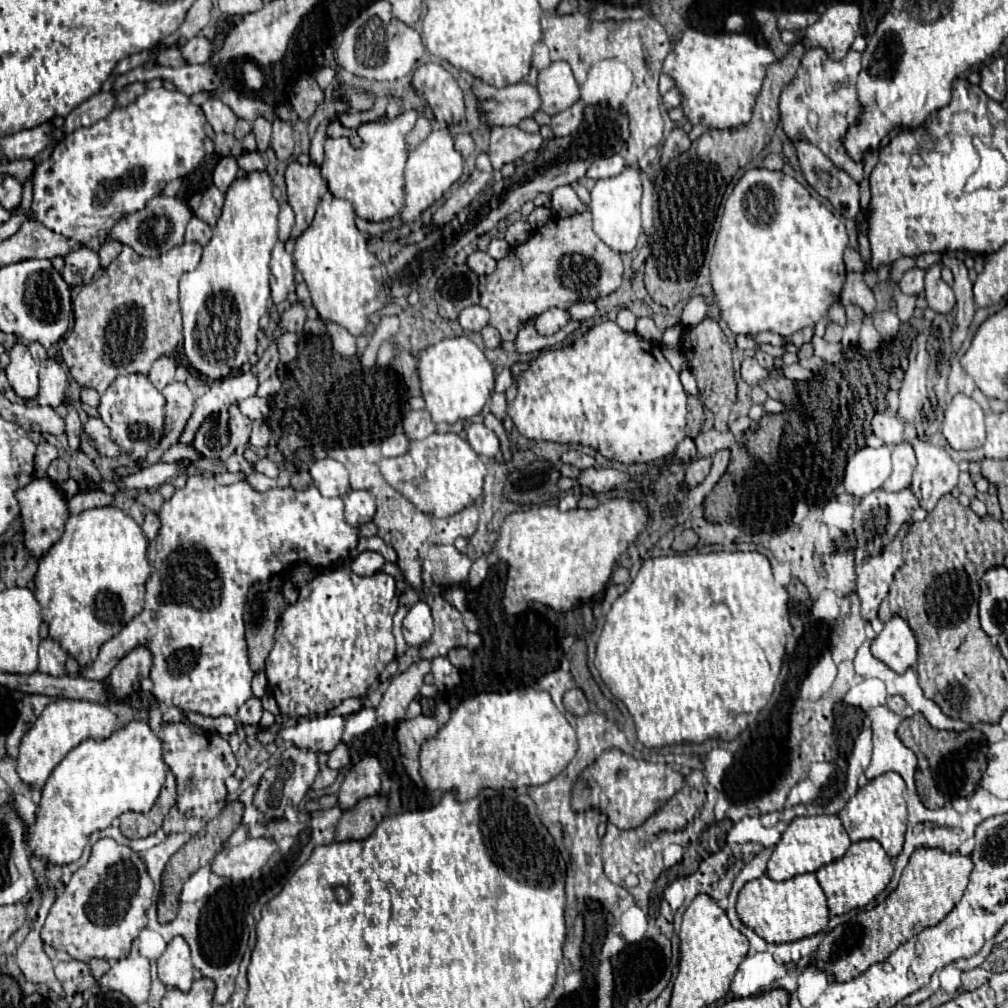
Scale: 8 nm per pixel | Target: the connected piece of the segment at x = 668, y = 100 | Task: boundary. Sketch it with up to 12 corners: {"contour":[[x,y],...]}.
{"contour":[[678,87],[662,97],[666,109],[682,105],[682,91]]}

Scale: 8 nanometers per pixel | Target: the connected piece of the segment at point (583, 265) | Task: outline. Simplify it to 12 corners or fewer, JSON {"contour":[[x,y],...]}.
{"contour":[[590,211],[550,219],[480,277],[502,339],[550,307],[608,297],[620,255]]}

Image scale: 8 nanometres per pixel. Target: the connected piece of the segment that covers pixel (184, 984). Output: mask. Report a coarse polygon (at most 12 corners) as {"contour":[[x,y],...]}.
{"contour":[[182,937],[158,959],[158,979],[168,989],[190,991],[194,967]]}

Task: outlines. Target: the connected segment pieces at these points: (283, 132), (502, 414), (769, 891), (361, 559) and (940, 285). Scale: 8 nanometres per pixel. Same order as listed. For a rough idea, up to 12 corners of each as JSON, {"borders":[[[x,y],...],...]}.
{"borders":[[[284,121],[272,123],[272,141],[278,161],[294,151],[292,127]],[[502,393],[492,395],[490,411],[504,421],[507,416],[507,401]],[[814,873],[748,881],[736,913],[766,943],[828,927]],[[364,551],[352,559],[356,575],[374,575],[384,567],[384,557]],[[942,265],[926,271],[926,301],[932,311],[948,315],[954,291],[940,279]]]}

